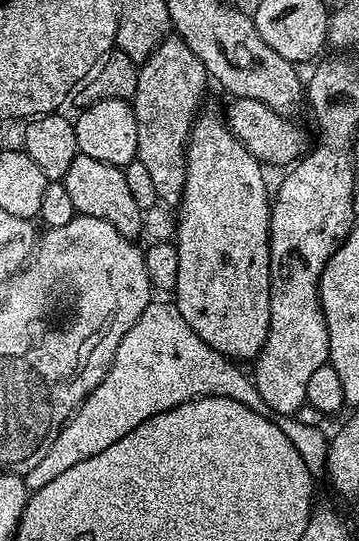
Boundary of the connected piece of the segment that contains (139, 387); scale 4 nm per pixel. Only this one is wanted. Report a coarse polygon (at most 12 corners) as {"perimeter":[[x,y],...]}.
{"perimeter":[[149,302],[31,493],[195,398],[264,412],[252,378]]}

